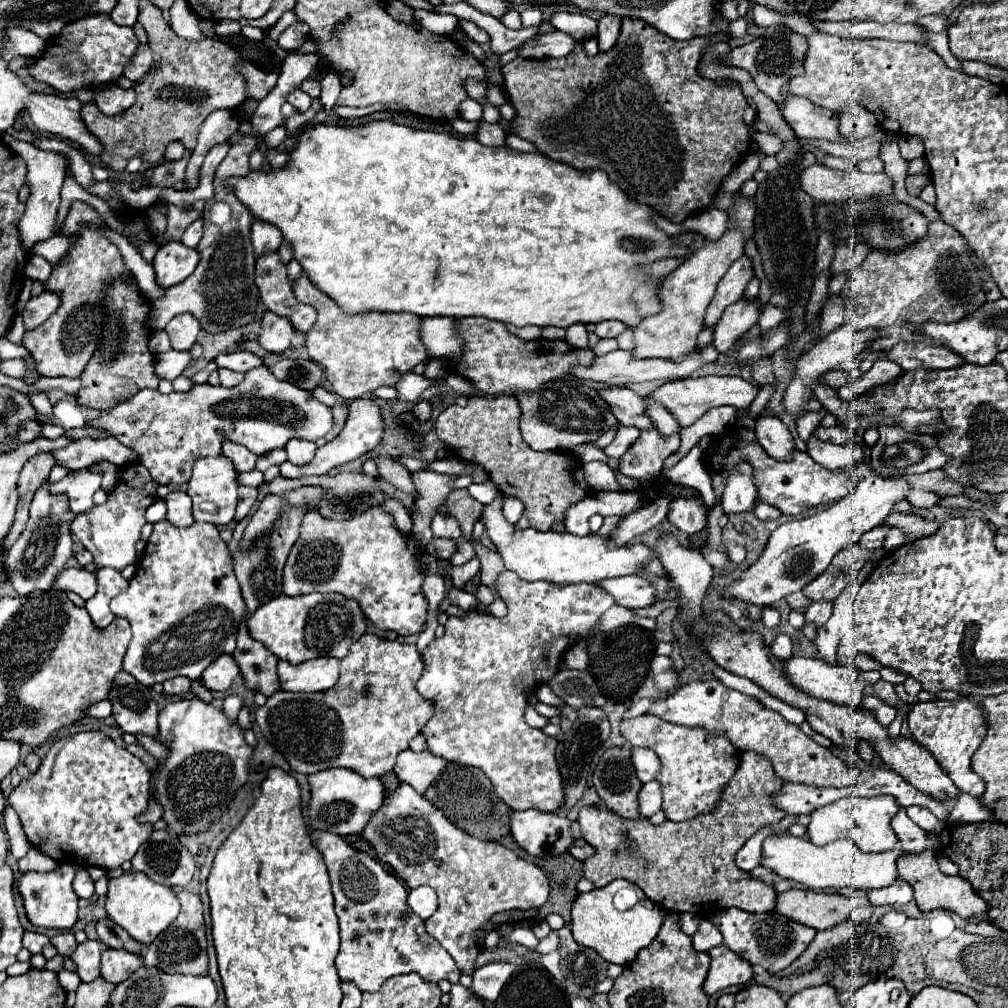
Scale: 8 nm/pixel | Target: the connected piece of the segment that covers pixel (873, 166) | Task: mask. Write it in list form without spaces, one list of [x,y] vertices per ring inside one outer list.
[[[873,157],[873,159],[855,161],[853,167],[855,169],[861,169],[861,171],[867,171],[867,173],[875,173],[875,171],[883,171],[883,161],[879,157]]]

